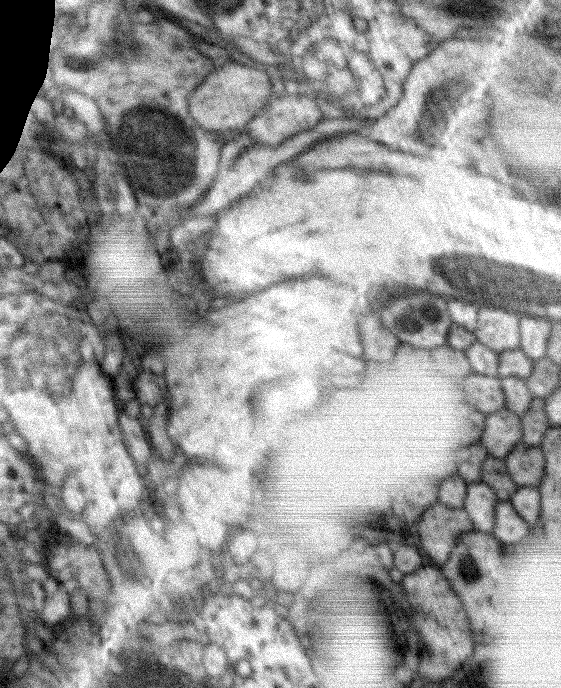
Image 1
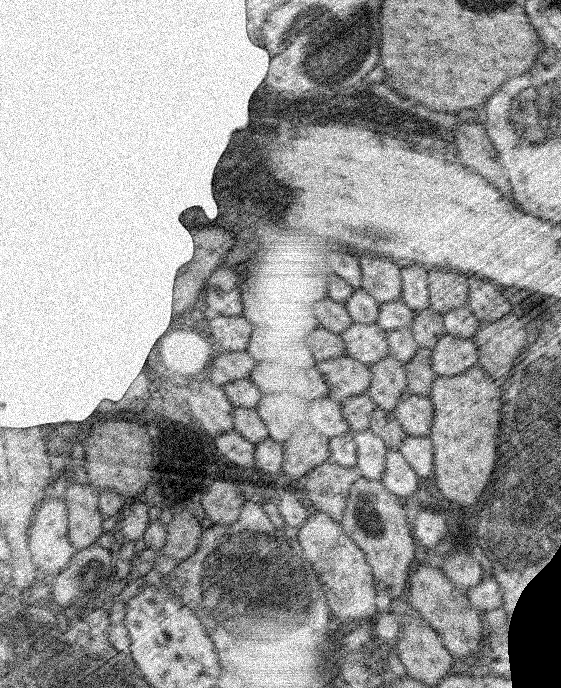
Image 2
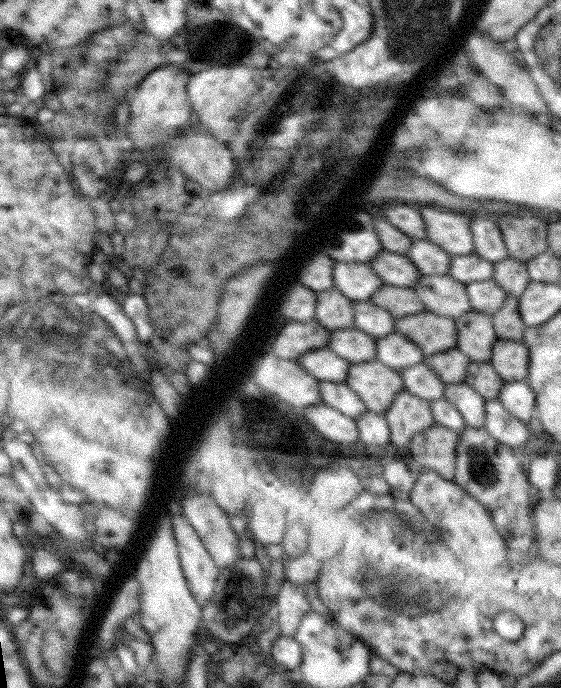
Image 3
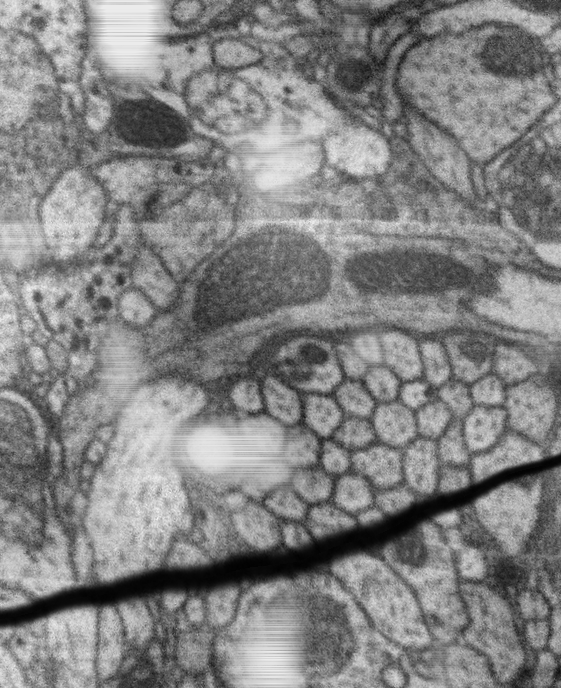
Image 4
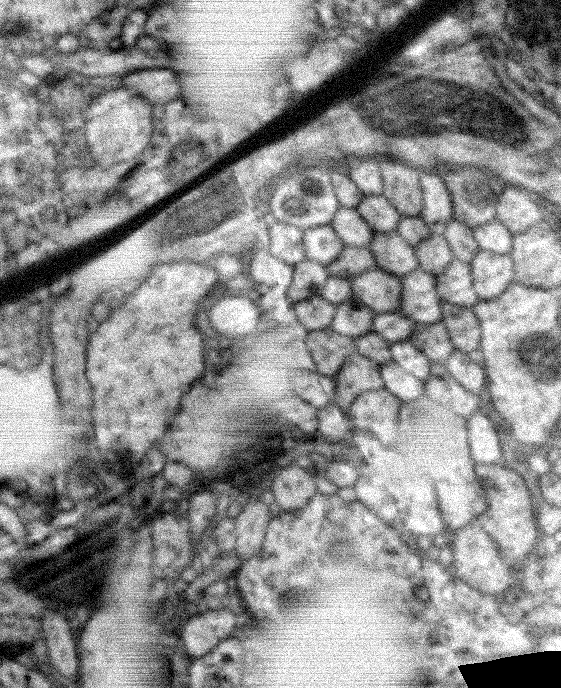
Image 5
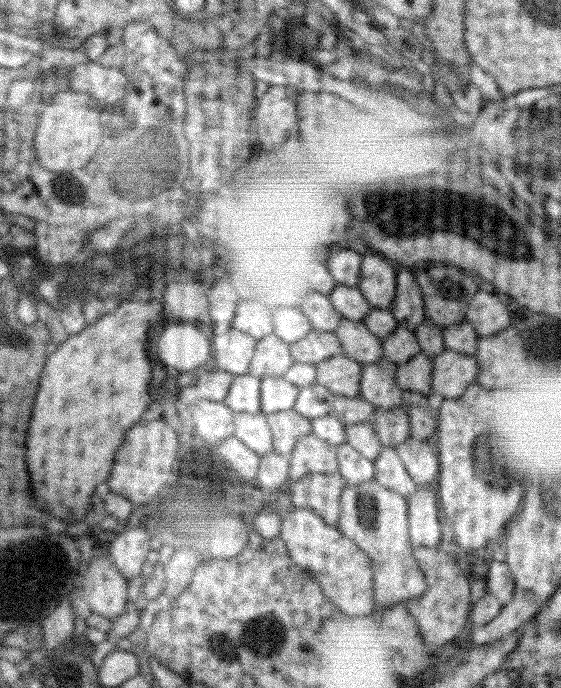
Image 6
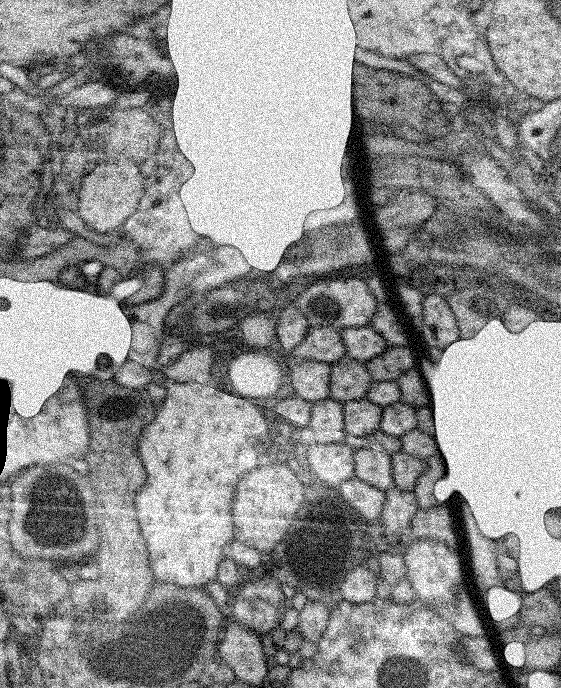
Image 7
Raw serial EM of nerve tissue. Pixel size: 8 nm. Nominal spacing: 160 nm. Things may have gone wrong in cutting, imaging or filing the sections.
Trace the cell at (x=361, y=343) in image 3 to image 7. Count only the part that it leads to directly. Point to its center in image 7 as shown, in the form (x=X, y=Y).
(x=362, y=418)

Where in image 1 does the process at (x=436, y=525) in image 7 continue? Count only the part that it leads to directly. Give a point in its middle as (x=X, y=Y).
(x=440, y=528)

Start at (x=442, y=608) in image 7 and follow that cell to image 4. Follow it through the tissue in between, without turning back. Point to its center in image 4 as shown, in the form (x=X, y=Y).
(x=393, y=607)

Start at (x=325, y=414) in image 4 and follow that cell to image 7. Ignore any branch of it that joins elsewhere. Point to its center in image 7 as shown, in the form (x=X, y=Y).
(x=363, y=343)

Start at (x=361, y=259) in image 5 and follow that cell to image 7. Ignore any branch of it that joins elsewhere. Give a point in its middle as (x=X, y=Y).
(x=395, y=361)

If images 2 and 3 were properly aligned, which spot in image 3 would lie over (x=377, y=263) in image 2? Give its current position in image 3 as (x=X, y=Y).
(x=446, y=216)

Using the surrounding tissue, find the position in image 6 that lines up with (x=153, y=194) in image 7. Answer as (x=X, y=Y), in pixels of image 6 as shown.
(x=98, y=153)

